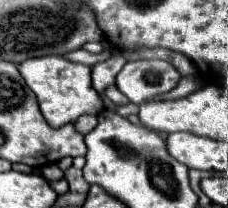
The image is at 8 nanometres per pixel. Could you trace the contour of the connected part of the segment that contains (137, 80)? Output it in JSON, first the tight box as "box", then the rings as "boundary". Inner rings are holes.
{"box":[118,59,180,105],"boundary":[[[162,59],[128,61],[118,73],[118,89],[136,105],[174,89],[180,81],[174,65]]]}

